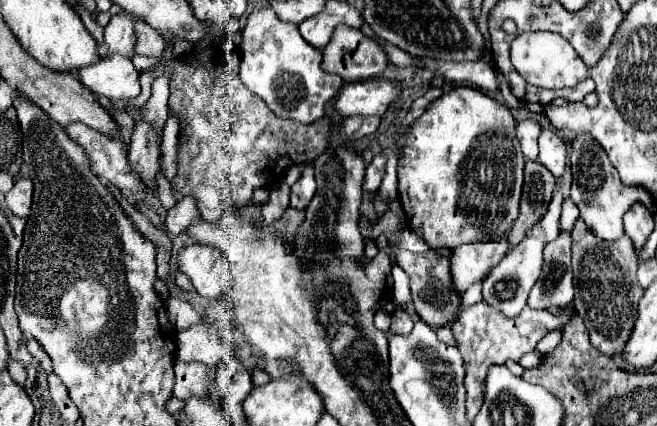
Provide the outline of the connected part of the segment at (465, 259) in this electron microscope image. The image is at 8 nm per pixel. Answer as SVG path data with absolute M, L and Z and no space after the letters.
M471 242L451 250L451 284L457 294L463 294L471 284L483 280L483 276L507 254L509 244L499 242Z

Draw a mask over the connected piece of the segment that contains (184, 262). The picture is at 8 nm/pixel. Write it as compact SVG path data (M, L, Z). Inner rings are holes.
M191 244L179 254L179 270L191 278L195 290L205 298L223 294L223 280L229 274L229 262L215 246Z

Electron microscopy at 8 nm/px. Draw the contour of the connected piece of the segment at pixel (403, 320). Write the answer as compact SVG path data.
M395 308L393 316L391 316L391 328L389 328L389 334L409 336L411 330L413 330L411 310L407 310L407 308Z

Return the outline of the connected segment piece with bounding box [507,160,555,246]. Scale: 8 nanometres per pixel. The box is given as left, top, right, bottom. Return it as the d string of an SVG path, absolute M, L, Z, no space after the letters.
M537 160L525 162L525 184L523 184L523 198L521 198L521 212L519 218L513 222L513 228L507 236L511 246L519 244L527 230L539 222L551 202L551 192L555 188L555 176L545 170Z

